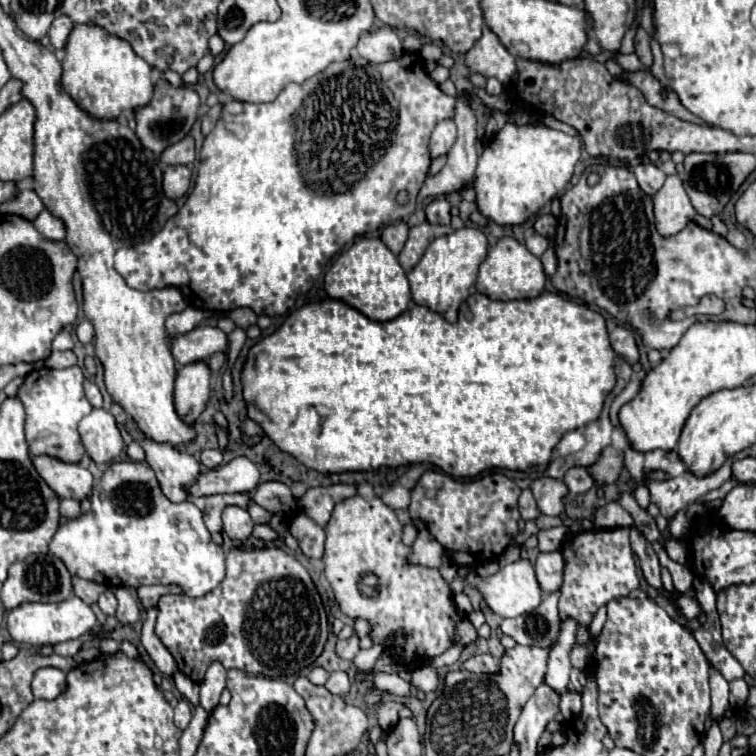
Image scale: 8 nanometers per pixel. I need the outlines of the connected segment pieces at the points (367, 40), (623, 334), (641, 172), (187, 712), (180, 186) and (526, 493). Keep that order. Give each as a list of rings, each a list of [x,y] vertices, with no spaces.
[[[381,26],[381,28],[373,28],[373,30],[361,34],[357,52],[365,60],[379,64],[379,62],[389,60],[389,56],[401,56],[403,46],[401,46],[401,40],[399,40],[395,28]]]
[[[617,326],[613,332],[609,332],[609,342],[611,348],[617,352],[617,356],[625,358],[627,364],[635,364],[639,360],[639,352],[637,352],[637,344],[633,338],[633,332],[625,326]]]
[[[639,164],[635,168],[635,176],[637,176],[641,190],[649,196],[653,196],[665,182],[665,172],[661,168],[657,168],[655,164]]]
[[[179,700],[179,704],[175,706],[175,726],[179,730],[185,730],[191,722],[191,706],[187,700]]]
[[[167,166],[163,174],[163,192],[171,200],[179,200],[191,186],[191,170],[187,166]]]
[[[525,488],[519,496],[519,512],[521,512],[521,518],[523,520],[535,520],[539,516],[539,510],[537,510],[537,504],[533,500],[533,494],[529,488]]]

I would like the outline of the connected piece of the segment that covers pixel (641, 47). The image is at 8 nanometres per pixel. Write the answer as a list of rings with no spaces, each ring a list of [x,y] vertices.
[[[637,30],[637,36],[635,36],[635,54],[637,58],[641,60],[641,64],[645,68],[649,68],[653,64],[653,58],[651,58],[651,48],[649,48],[649,34],[645,30]]]

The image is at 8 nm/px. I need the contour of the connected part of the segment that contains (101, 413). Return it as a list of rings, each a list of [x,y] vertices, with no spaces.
[[[95,408],[79,424],[79,434],[87,454],[97,462],[109,462],[123,450],[125,442],[115,424],[115,416],[103,408]]]

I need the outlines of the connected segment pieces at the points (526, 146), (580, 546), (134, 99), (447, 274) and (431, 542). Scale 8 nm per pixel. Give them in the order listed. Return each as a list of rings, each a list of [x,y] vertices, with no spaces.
[[[511,124],[485,146],[477,166],[477,208],[497,224],[521,224],[535,216],[571,180],[581,154],[581,138],[567,136],[545,124]]]
[[[629,528],[585,530],[565,542],[563,554],[567,558],[567,566],[561,586],[559,616],[575,618],[581,624],[581,636],[577,636],[577,642],[587,642],[587,626],[591,624],[597,608],[607,604],[615,596],[629,596],[641,584],[637,576],[637,564],[629,546]]]
[[[75,24],[65,44],[63,88],[89,114],[117,118],[123,110],[135,110],[151,100],[151,66],[133,52],[127,40],[105,32],[101,26]]]
[[[461,228],[447,236],[435,238],[425,250],[421,262],[409,272],[413,302],[441,314],[447,322],[455,322],[457,310],[469,296],[469,288],[475,284],[479,264],[485,260],[485,256],[487,238],[479,228]]]
[[[419,530],[417,540],[413,542],[413,564],[429,566],[429,568],[439,568],[443,562],[449,560],[447,550],[431,536],[429,530]]]

